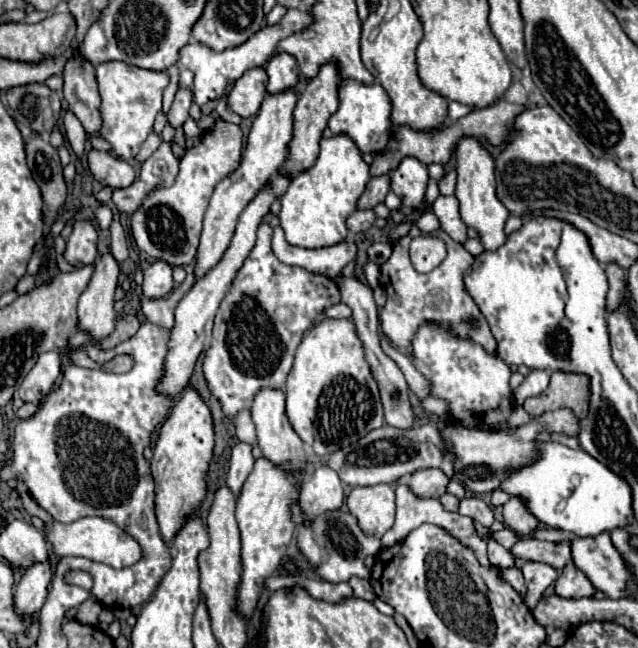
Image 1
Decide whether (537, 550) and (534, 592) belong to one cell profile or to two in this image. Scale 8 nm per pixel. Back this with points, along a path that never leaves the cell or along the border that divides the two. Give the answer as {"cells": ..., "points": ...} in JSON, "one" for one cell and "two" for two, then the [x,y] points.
{"cells":"two","points":[[526,561],[543,562],[544,564],[549,564],[550,566],[552,566],[552,568],[555,568],[559,573]]}

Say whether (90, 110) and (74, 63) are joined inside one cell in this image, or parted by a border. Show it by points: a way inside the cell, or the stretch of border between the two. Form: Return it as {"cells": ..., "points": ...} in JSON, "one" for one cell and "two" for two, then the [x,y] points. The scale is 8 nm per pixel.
{"cells":"one","points":[[87,94]]}

